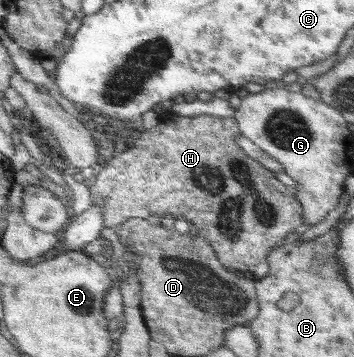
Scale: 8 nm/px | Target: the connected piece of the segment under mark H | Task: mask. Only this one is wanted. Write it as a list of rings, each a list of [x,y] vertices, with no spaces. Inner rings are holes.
[[[170,112],[159,116],[156,128],[141,129],[131,146],[121,154],[114,155],[108,165],[101,165],[91,182],[94,205],[98,204],[99,199],[105,199],[108,206],[105,209],[105,227],[117,229],[131,219],[149,219],[157,214],[161,218],[167,215],[173,218],[183,216],[197,228],[201,238],[215,247],[219,261],[229,271],[256,282],[263,280],[270,271],[265,261],[267,251],[277,241],[291,239],[295,229],[303,223],[303,209],[297,195],[291,195],[293,189],[287,189],[287,185],[281,183],[272,171],[247,155],[234,142],[235,138],[241,136],[240,130],[234,117],[183,117]],[[243,185],[247,185],[247,195],[241,195]]]

